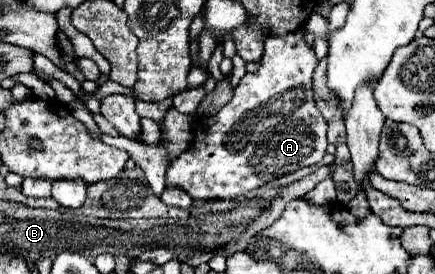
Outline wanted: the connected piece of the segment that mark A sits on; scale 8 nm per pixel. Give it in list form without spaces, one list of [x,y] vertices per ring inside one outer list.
[[[302,30],[284,38],[268,38],[264,58],[254,74],[246,74],[232,100],[214,116],[198,118],[194,122],[196,140],[178,158],[172,160],[166,186],[182,188],[192,200],[234,200],[266,182],[294,172],[296,168],[312,166],[326,154],[326,120],[320,116],[312,96],[312,72],[318,64],[314,50],[302,40]]]

